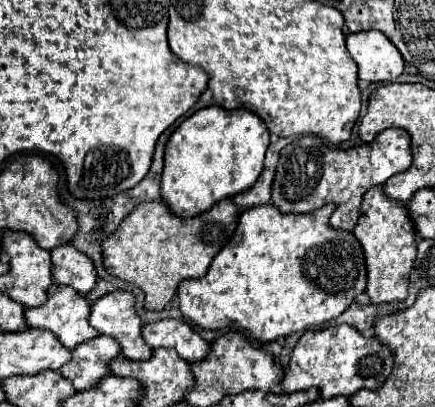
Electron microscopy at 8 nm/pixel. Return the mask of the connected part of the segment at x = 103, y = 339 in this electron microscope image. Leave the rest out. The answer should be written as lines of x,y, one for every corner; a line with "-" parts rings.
95,336
91,342
75,346
73,358
59,368
75,390
85,390
109,374
109,360
119,354
119,344
109,336

